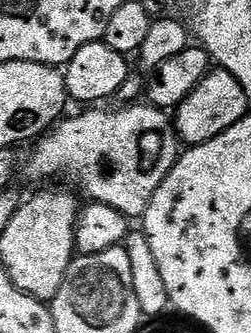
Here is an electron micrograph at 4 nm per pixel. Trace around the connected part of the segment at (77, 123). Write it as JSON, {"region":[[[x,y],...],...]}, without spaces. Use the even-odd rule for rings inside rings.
{"region":[[[152,104],[141,105],[122,105],[117,110],[89,108],[86,109],[89,110],[86,114],[77,114],[74,118],[66,117],[58,121],[32,147],[33,155],[29,158],[30,176],[37,182],[45,182],[48,178],[70,178],[86,194],[89,202],[107,204],[107,208],[123,212],[130,220],[140,219],[147,204],[151,204],[151,196],[155,196],[155,188],[163,184],[167,172],[171,172],[183,153],[183,143],[177,136],[177,127],[170,115]]]}

